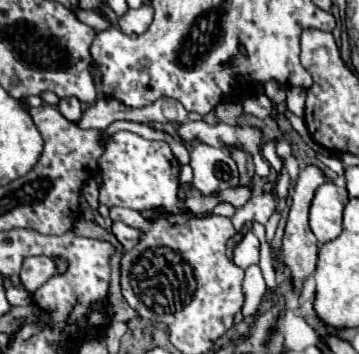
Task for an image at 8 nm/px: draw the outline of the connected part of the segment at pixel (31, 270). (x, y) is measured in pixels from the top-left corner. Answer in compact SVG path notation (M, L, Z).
M27 257L23 263L23 269L19 273L21 285L33 293L37 287L41 287L51 275L63 273L67 269L67 263L63 259L49 259L49 257Z

